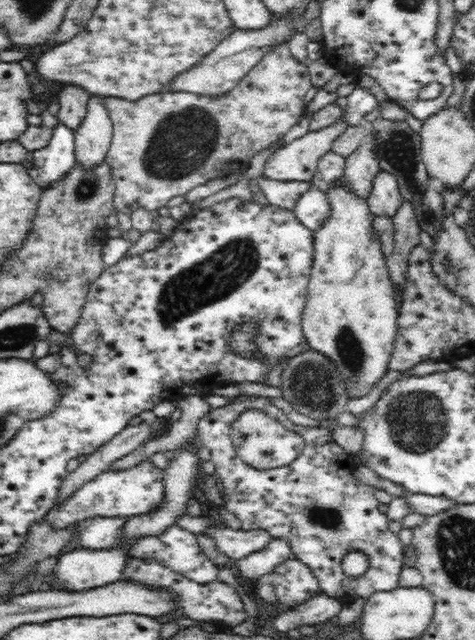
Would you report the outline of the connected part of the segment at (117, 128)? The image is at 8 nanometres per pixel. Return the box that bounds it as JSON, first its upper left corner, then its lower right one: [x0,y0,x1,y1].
[97,42,312,216]

